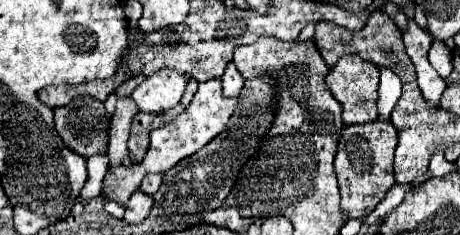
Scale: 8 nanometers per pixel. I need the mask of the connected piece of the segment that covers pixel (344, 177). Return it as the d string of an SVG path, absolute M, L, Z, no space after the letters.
M372 121L364 125L348 125L342 131L342 139L336 153L336 175L342 193L342 211L348 217L364 219L380 199L388 193L394 181L394 149L398 143L396 129L390 121Z

